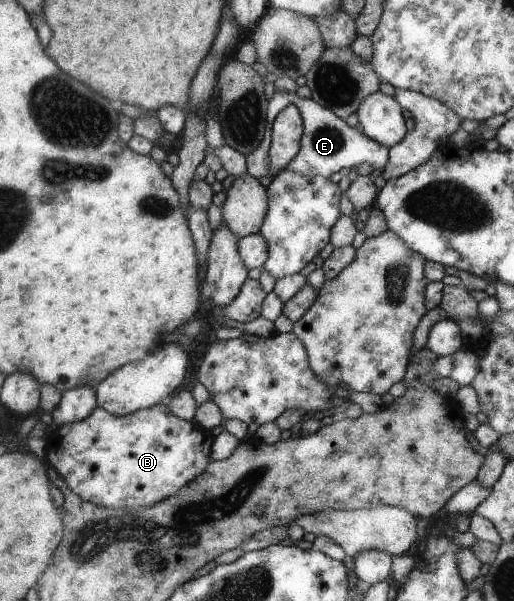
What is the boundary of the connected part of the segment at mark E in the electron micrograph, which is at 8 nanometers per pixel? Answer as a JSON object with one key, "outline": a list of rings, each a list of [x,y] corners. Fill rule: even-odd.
{"outline":[[[274,91],[272,97],[267,101],[265,115],[265,130],[259,146],[251,153],[245,155],[247,168],[245,173],[256,179],[267,180],[275,175],[269,175],[269,149],[271,144],[272,124],[278,112],[287,105],[295,105],[300,112],[302,120],[302,131],[299,139],[299,148],[296,155],[285,165],[284,170],[297,173],[300,176],[322,176],[328,178],[332,173],[354,168],[358,164],[369,163],[373,169],[382,171],[386,168],[390,149],[386,146],[372,141],[372,138],[364,135],[360,129],[349,127],[342,118],[336,117],[332,110],[312,101],[312,98],[300,98],[295,93]]]}

